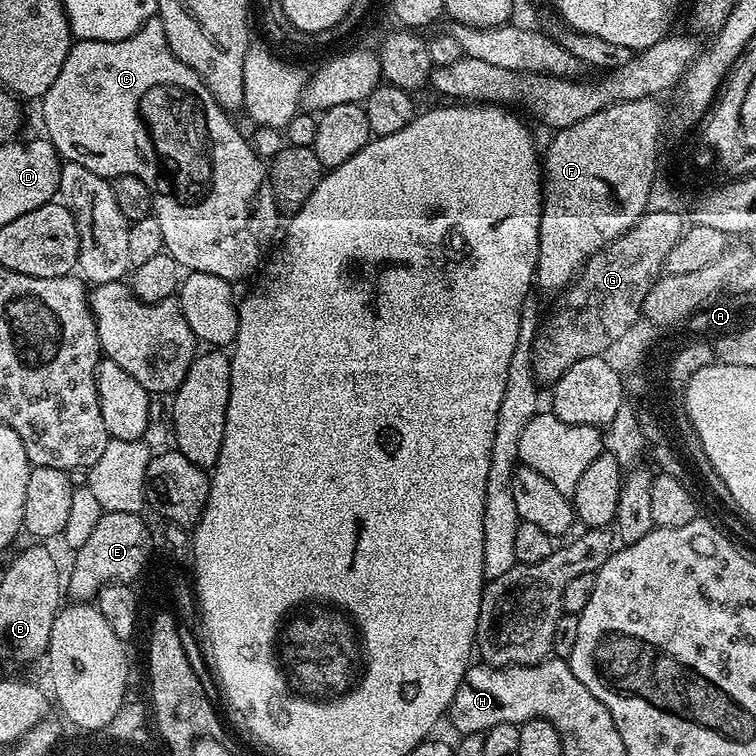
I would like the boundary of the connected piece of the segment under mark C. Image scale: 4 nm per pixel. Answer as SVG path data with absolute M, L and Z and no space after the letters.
M159 15L151 16L138 31L130 34L130 38L122 38L118 42L76 40L72 49L66 54L66 62L62 62L62 70L58 70L58 78L54 78L54 86L50 86L50 90L46 90L38 107L40 107L41 114L44 115L44 128L48 131L45 132L46 138L55 146L61 161L78 162L78 166L86 166L86 170L94 170L94 174L99 176L109 178L133 176L142 178L142 182L146 182L146 186L152 192L152 211L158 226L162 226L164 251L170 253L180 263L181 269L188 272L214 274L214 278L237 282L236 280L246 279L256 267L259 269L265 263L266 257L269 255L268 247L271 246L276 231L278 231L278 236L282 228L282 215L275 204L274 191L271 189L268 177L269 165L256 153L249 137L247 140L236 129L236 124L232 121L235 119L225 112L224 107L214 98L214 94L210 94L210 90L204 85L202 78L198 78L198 74L194 74L194 70L190 70L190 66L178 62L178 58L172 56L170 46L166 42L166 30L162 26Z

